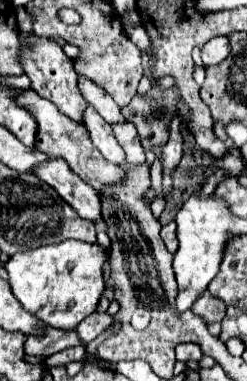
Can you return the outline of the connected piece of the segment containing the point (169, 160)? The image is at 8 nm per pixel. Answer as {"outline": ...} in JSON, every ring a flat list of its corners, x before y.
{"outline":[[171,115,171,123,169,123,169,139,167,145,163,147,163,193,169,195,171,191,171,177,169,173,177,167,177,163,183,157,183,149,181,149,181,119,177,115]]}

